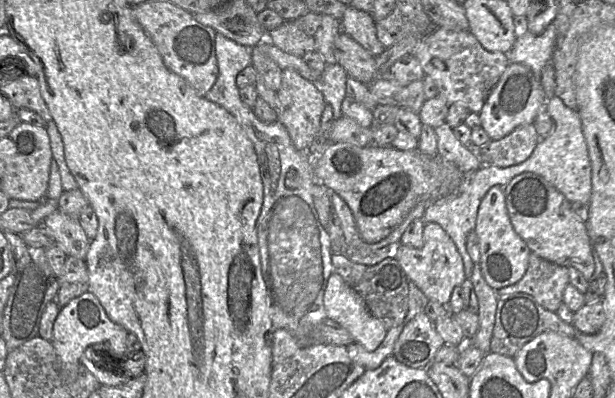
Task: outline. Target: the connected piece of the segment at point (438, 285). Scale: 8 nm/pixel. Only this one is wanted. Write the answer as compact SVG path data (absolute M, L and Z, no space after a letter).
M425 223L423 240L421 248L400 245L395 258L408 280L413 282L428 300L447 306L453 289L466 279L462 257L449 235L436 223Z

